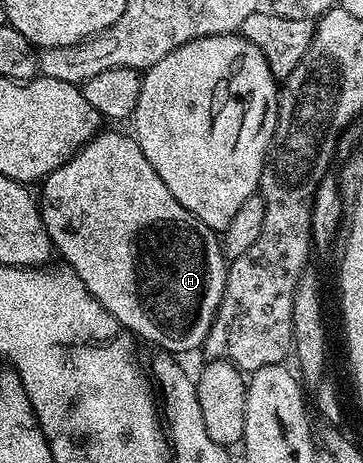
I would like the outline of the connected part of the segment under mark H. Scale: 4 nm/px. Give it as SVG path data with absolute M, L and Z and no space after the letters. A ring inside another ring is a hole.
M103 130L93 139L89 139L78 150L77 155L70 158L64 165L60 165L60 169L56 169L51 175L41 180L42 225L48 233L53 250L57 254L58 251L62 254L61 262L71 271L76 272L80 281L84 281L84 285L89 289L90 295L96 297L96 301L100 301L100 305L104 305L104 309L108 309L108 313L112 313L112 317L116 317L116 321L121 323L127 332L133 333L135 336L138 334L140 338L155 343L158 349L166 353L194 351L197 347L199 350L206 342L220 301L224 297L228 260L222 253L219 236L208 225L204 225L204 221L200 221L192 213L188 213L188 209L184 209L184 205L180 205L180 201L176 201L176 197L172 197L172 193L168 193L168 185L164 185L164 181L160 181L156 169L152 169L152 165L148 165L148 157L144 157L144 153L138 142L135 141L133 134L121 135L118 131L105 131Z

